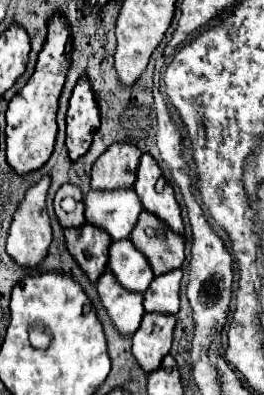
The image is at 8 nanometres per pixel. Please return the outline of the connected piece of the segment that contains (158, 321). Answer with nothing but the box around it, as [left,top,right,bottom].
[133,313,175,373]

